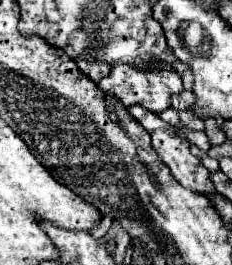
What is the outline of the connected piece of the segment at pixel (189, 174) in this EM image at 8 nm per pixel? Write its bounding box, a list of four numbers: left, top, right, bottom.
[128,105,214,195]

